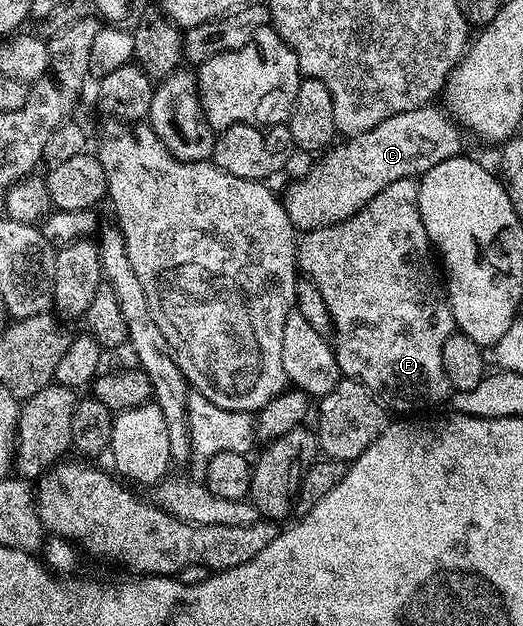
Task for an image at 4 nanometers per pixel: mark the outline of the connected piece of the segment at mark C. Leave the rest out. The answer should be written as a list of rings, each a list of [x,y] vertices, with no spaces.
[[[432,104],[419,107],[415,111],[403,111],[399,115],[391,115],[391,119],[383,119],[371,131],[352,134],[340,145],[334,144],[324,150],[316,158],[317,161],[309,169],[306,177],[301,177],[286,193],[283,193],[283,204],[287,215],[291,219],[294,230],[308,231],[311,229],[324,229],[327,225],[338,225],[362,209],[383,187],[396,181],[407,181],[420,178],[431,167],[443,163],[452,157],[462,156],[466,134],[460,125],[449,116],[444,108],[433,109]]]

